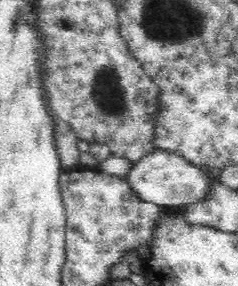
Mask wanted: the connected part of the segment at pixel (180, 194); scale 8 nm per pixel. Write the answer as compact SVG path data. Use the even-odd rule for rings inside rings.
M157 148L141 160L134 162L124 178L142 201L159 206L183 206L203 200L212 182L203 168L193 166L185 157L177 153Z

